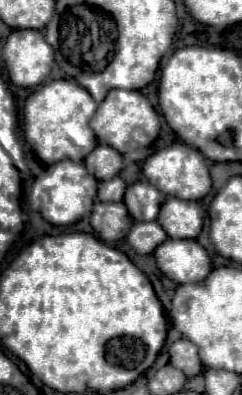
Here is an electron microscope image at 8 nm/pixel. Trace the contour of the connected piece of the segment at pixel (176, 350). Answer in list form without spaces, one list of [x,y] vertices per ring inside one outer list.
[[[178,339],[168,349],[168,353],[170,353],[170,365],[184,371],[188,377],[200,375],[204,371],[204,365],[202,365],[202,361],[198,357],[198,349],[188,339]]]

